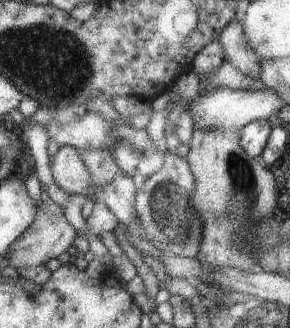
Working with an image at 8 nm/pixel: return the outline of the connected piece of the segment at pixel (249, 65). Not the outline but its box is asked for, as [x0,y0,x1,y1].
[218,22,260,80]

